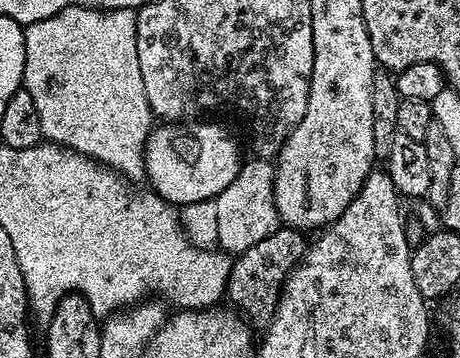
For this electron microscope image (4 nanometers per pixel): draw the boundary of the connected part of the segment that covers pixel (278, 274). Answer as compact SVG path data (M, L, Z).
M282 226L233 259L227 299L234 303L230 304L250 324L265 325L272 319L273 311L277 308L277 299L281 296L281 289L285 285L285 279L305 256L307 242L305 243L301 235L304 234L300 230Z

